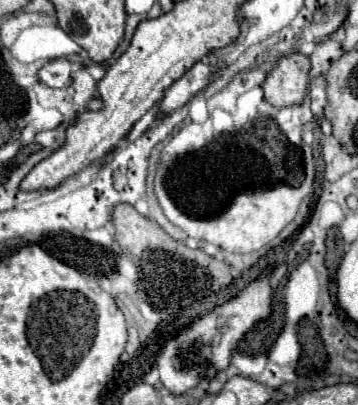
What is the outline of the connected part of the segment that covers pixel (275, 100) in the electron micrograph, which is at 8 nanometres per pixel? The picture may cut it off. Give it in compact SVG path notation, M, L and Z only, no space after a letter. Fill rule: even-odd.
M303 54L279 58L277 66L265 76L265 100L277 108L299 104L307 92L309 60Z

